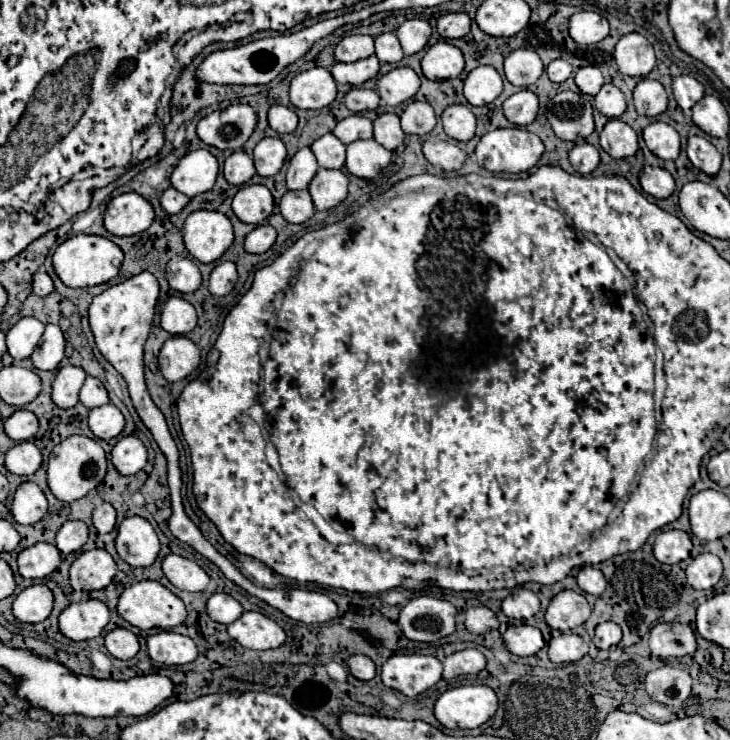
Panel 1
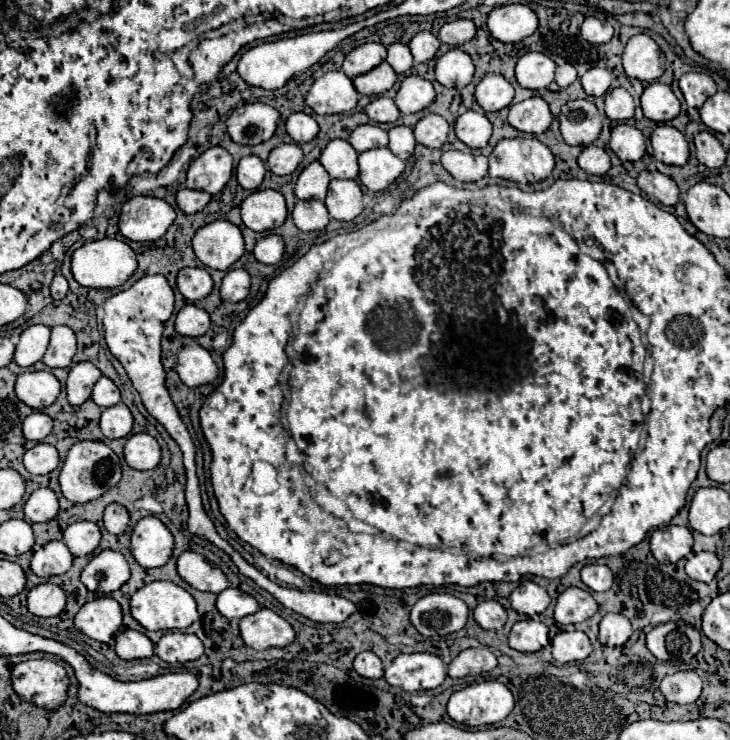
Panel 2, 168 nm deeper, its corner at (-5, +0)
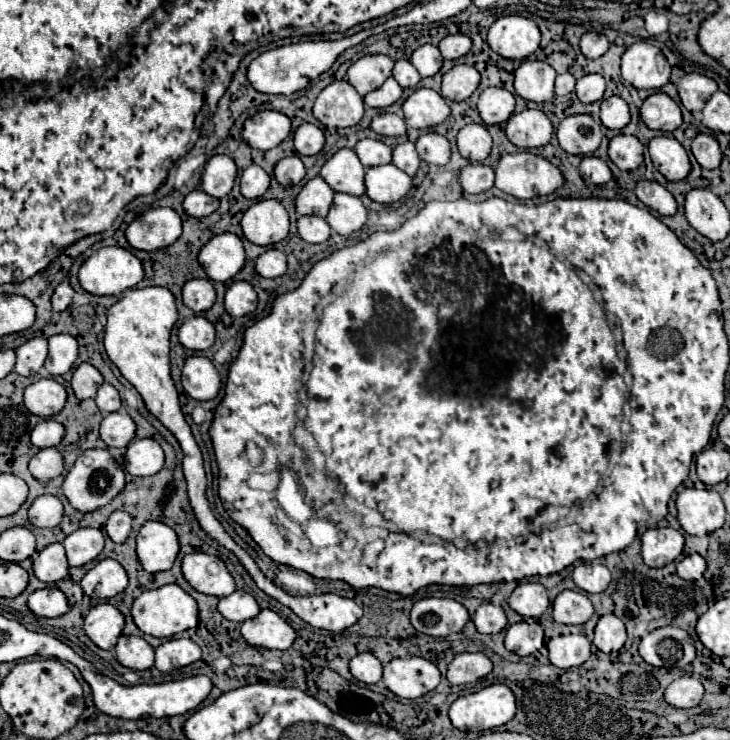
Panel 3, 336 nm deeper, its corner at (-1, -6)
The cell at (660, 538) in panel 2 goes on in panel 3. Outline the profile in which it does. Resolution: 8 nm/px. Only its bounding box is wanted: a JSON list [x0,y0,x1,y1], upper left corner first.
[642,528,684,568]

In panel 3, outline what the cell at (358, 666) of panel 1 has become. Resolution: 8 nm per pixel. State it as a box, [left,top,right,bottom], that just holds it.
[350,652,382,684]

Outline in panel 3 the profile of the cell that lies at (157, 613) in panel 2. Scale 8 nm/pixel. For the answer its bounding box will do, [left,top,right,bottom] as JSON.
[132,584,198,638]

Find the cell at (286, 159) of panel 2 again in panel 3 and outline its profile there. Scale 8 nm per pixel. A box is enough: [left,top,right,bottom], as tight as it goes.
[274,156,306,186]

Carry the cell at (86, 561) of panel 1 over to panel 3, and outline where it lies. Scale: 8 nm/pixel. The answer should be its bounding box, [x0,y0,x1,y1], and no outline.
[80,558,128,600]

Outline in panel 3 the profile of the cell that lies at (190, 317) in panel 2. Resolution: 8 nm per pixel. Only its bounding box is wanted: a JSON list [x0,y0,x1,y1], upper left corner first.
[178,316,216,350]

